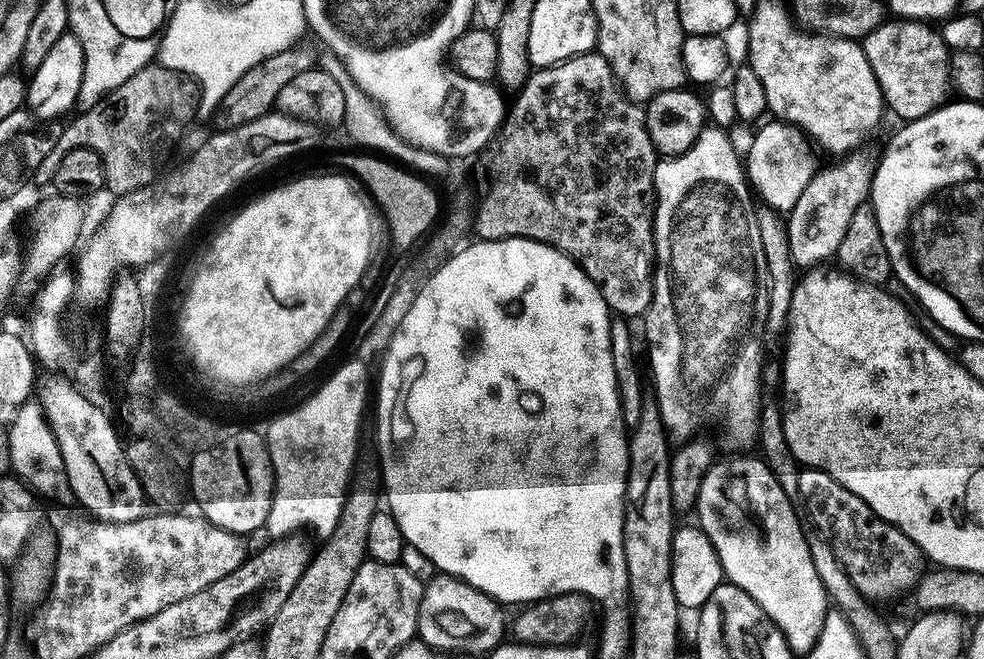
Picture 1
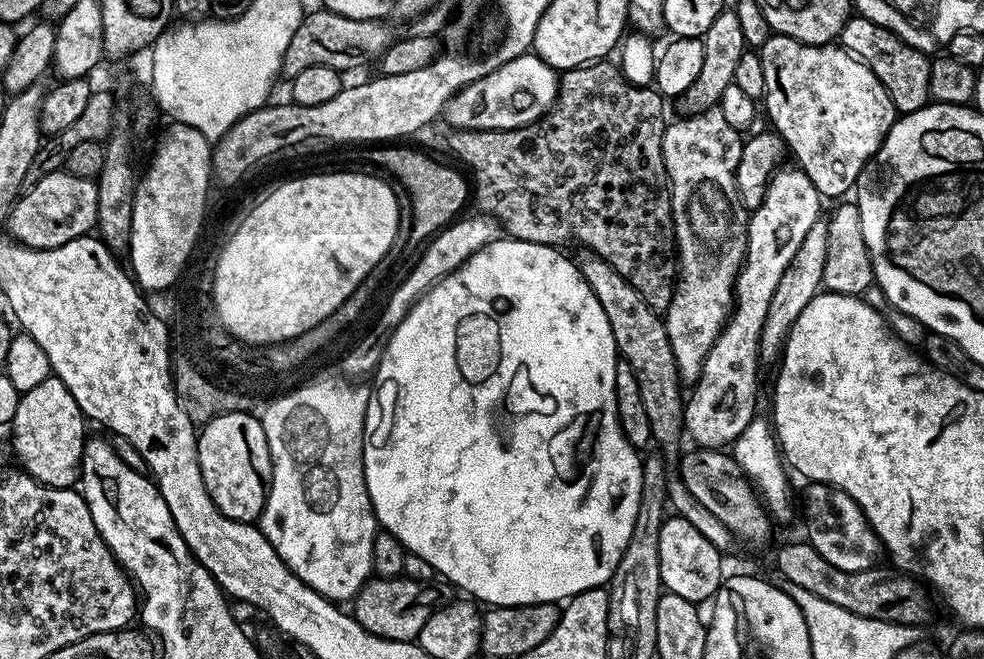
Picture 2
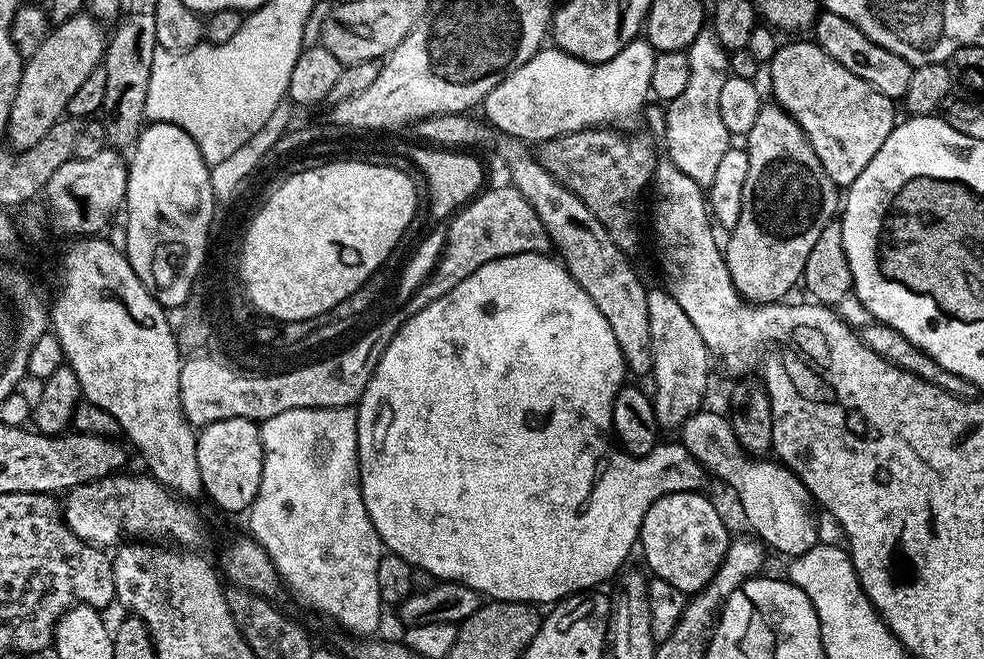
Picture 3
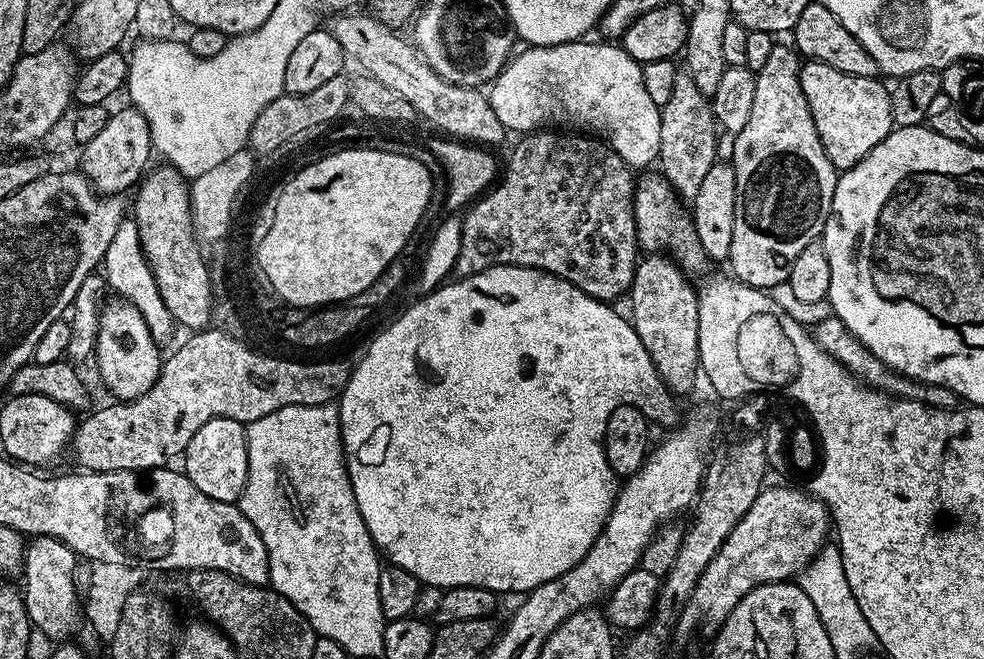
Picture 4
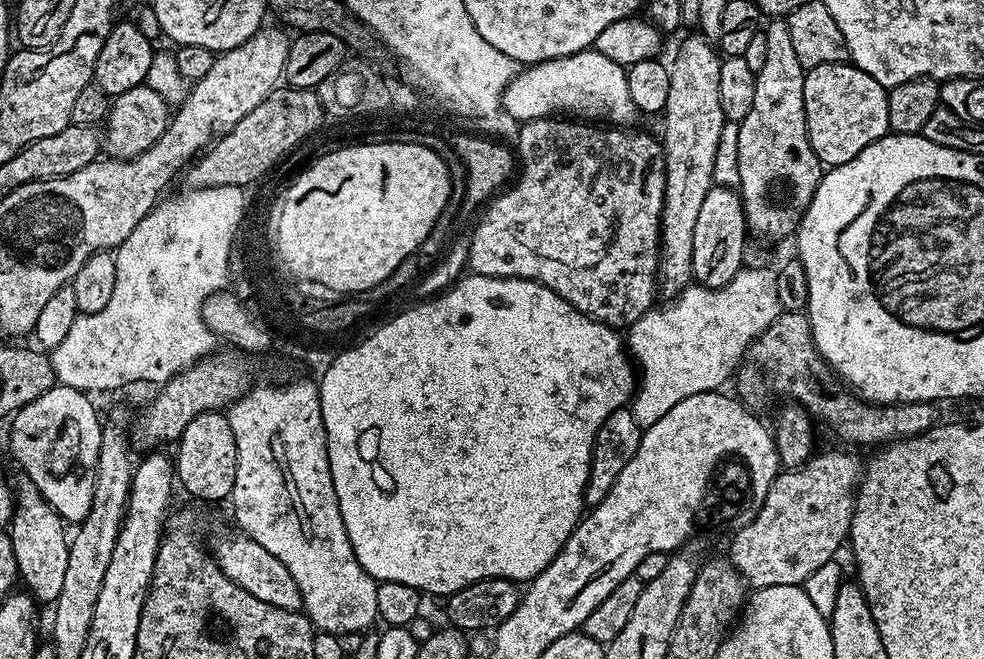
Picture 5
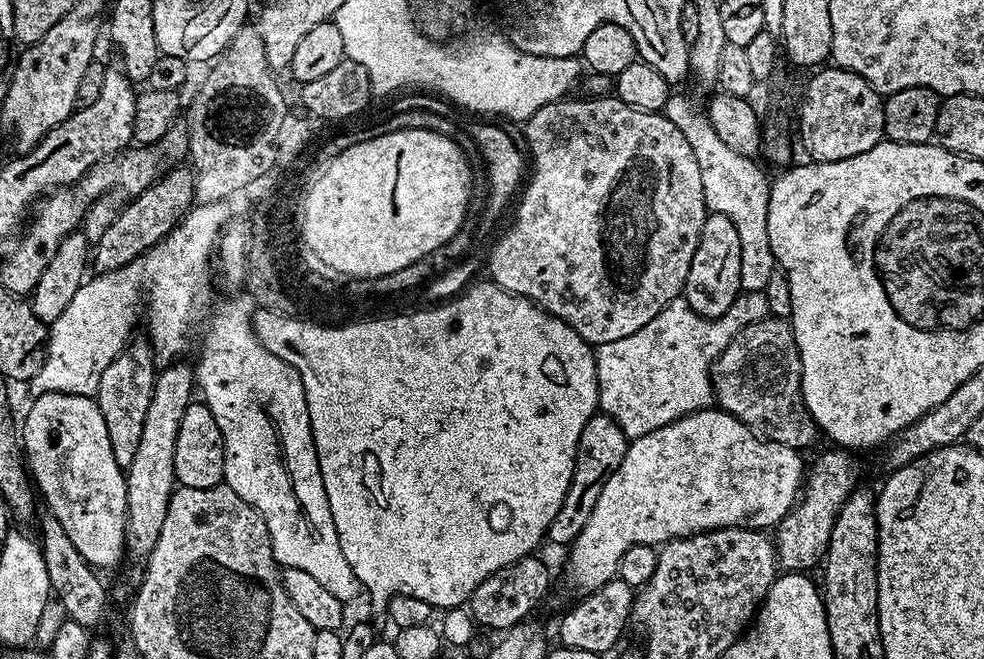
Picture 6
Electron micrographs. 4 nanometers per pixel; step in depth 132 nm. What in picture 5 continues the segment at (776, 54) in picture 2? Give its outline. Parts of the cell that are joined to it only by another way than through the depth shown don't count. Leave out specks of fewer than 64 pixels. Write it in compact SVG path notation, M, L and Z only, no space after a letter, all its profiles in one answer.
M851 62L823 64L805 71L804 113L810 146L824 166L850 162L890 132L886 89Z

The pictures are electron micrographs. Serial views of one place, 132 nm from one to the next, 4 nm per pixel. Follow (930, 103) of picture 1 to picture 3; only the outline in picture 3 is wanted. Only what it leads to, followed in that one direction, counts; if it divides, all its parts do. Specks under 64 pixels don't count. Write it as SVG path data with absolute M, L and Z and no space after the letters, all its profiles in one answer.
M821 11L816 17L815 32L814 43L826 54L830 54L830 58L834 58L834 62L846 66L846 70L850 70L850 74L862 74L862 78L866 78L866 82L870 82L870 86L882 90L882 94L886 94L886 98L890 101L907 101L918 67L910 58L898 54L898 50L894 50L878 38L874 38L874 34L870 34L870 30L862 30L862 26L842 18L842 14Z

